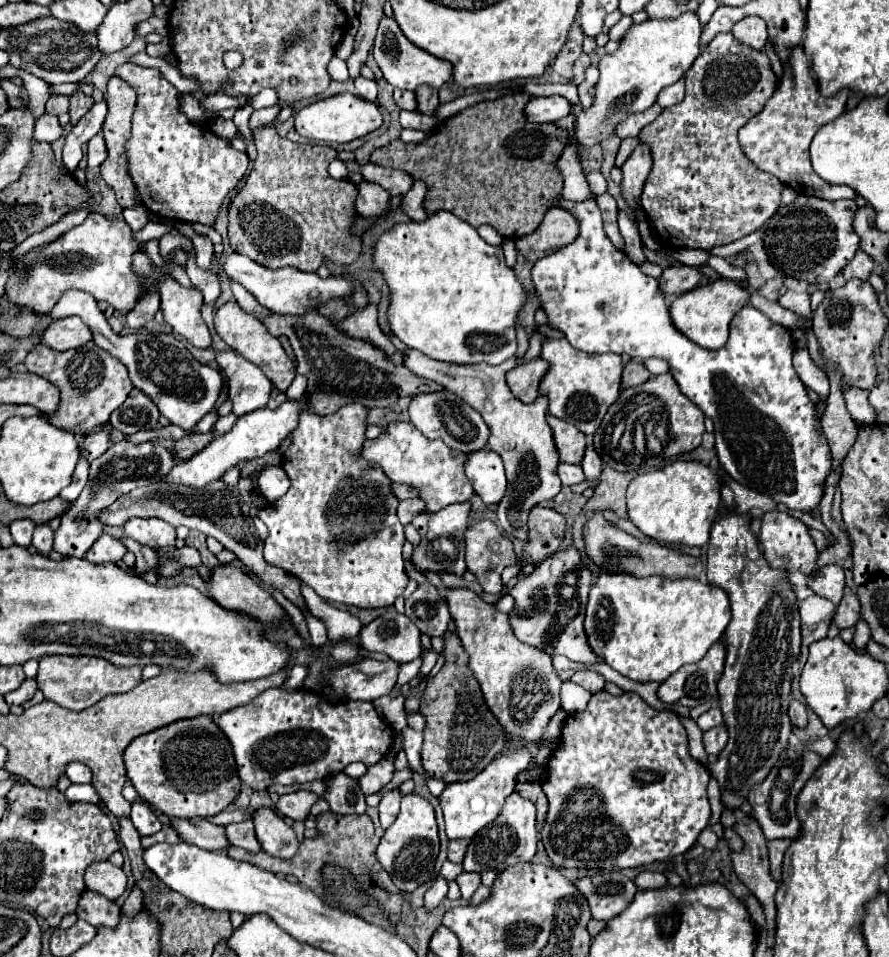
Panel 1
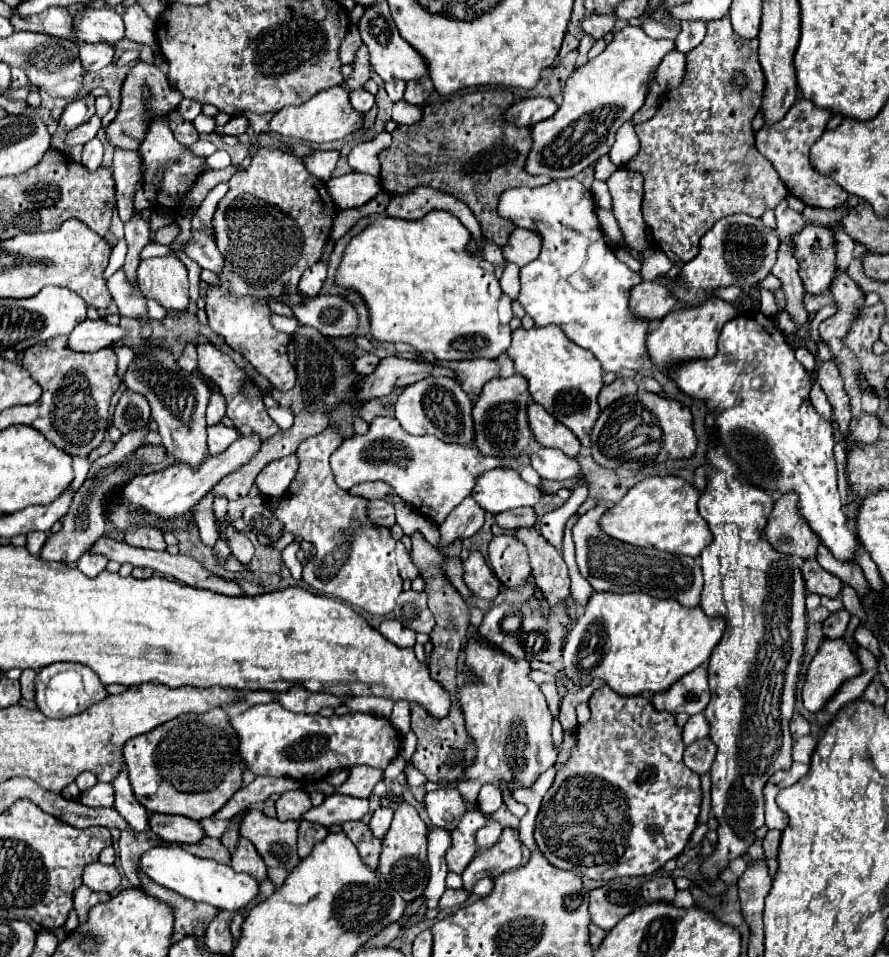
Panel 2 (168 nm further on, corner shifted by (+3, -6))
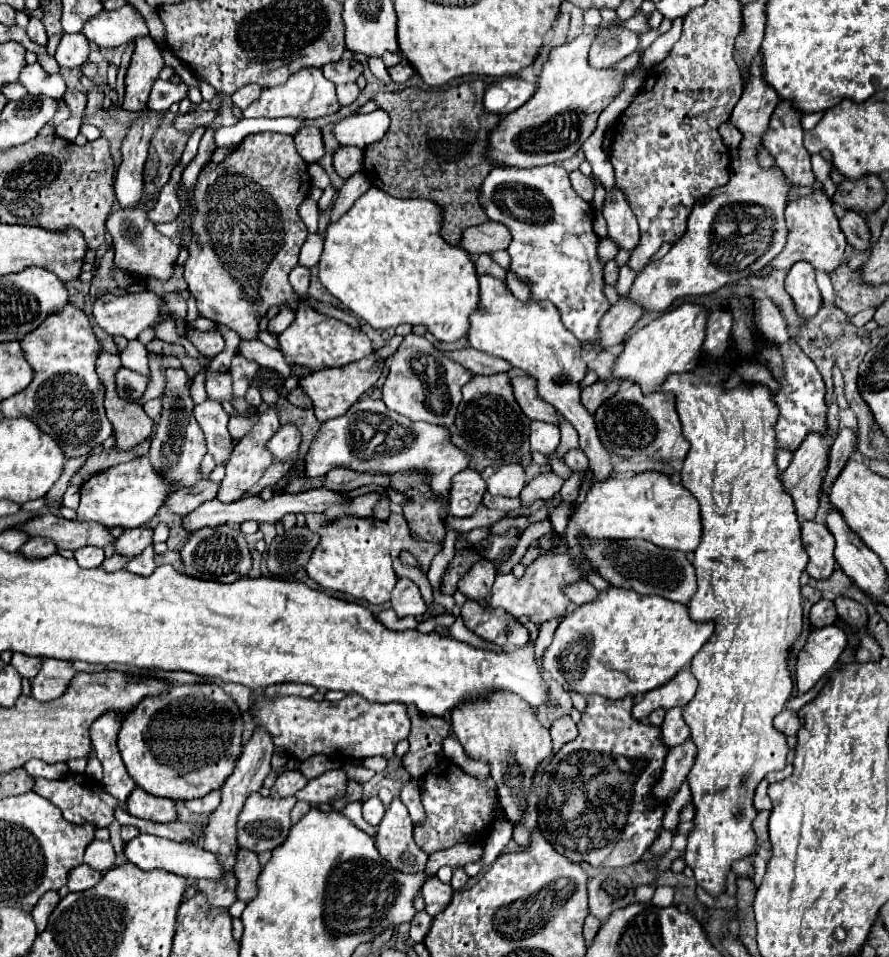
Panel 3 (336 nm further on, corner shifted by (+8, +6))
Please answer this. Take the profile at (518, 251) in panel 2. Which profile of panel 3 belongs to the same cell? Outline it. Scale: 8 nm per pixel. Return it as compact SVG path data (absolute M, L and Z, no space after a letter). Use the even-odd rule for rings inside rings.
M488 221L476 227L470 227L464 235L462 235L462 249L466 249L468 253L494 253L500 249L506 249L512 243L512 233L506 225L496 223L496 221Z

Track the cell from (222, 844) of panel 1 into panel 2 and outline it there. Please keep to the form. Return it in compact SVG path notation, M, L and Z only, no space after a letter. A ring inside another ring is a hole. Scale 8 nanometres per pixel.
M149 815L149 829L159 835L163 841L171 843L197 843L205 835L201 825L193 819L185 819L179 815Z

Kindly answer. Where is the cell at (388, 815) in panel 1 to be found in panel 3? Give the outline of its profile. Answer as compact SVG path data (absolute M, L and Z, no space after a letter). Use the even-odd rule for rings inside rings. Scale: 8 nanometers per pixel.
M370 797L362 803L362 817L366 823L370 823L372 827L378 827L382 817L384 817L384 805L378 797Z

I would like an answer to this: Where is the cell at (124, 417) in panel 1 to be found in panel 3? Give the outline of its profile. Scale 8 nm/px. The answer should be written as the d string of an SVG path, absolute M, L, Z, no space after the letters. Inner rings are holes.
M120 367L116 373L116 391L118 397L126 403L138 403L138 399L144 395L148 387L148 381L144 375L138 375L126 367Z

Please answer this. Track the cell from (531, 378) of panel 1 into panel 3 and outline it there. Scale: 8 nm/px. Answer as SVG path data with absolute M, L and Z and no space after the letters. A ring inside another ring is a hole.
M510 371L496 375L474 375L462 387L462 403L456 415L456 431L466 439L468 445L486 453L486 457L516 463L528 453L528 427L530 419L520 411L510 385Z

